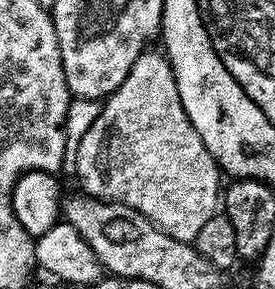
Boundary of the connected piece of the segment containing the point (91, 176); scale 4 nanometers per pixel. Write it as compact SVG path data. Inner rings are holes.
M159 50L141 53L137 62L133 62L133 70L129 70L125 82L121 82L119 89L102 101L97 118L93 126L85 130L85 138L81 138L73 160L86 195L129 206L178 240L194 242L201 226L217 214L221 204L221 169L209 150L205 150L201 134L193 130L185 106L181 106L181 94L177 94L171 61Z

